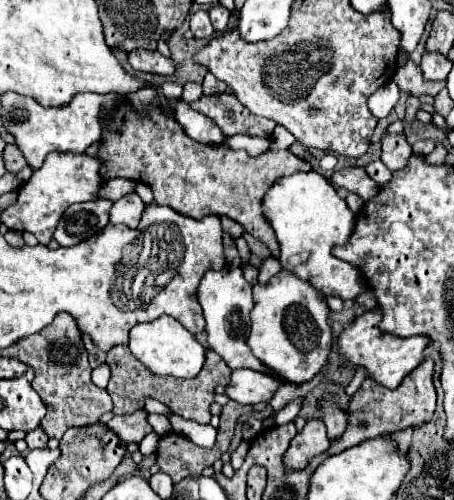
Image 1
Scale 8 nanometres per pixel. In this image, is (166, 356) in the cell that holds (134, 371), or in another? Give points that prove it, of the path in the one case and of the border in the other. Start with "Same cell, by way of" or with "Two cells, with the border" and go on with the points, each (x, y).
Two cells, with the border (129, 345), (132, 354), (149, 371), (160, 376), (171, 376), (179, 379), (195, 378), (202, 371), (206, 361), (207, 349)

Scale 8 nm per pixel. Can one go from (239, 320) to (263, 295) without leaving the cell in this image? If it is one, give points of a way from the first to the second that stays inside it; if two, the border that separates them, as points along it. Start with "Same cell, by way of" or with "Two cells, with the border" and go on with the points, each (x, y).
Two cells, with the border (253, 287), (254, 309), (250, 314), (251, 329), (247, 343), (252, 354), (264, 366), (273, 370), (275, 375)

